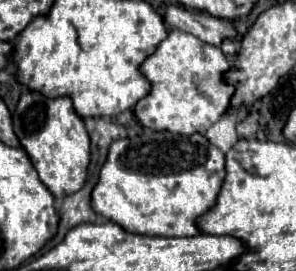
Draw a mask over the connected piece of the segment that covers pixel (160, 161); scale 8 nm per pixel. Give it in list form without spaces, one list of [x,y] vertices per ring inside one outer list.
[[[142,131],[134,139],[118,139],[108,147],[106,163],[100,169],[100,177],[96,187],[92,189],[92,209],[120,225],[128,233],[138,235],[160,235],[160,237],[192,237],[198,235],[196,219],[206,213],[222,187],[224,155],[218,147],[208,143],[208,139],[200,133],[190,137],[174,135],[168,131]]]

